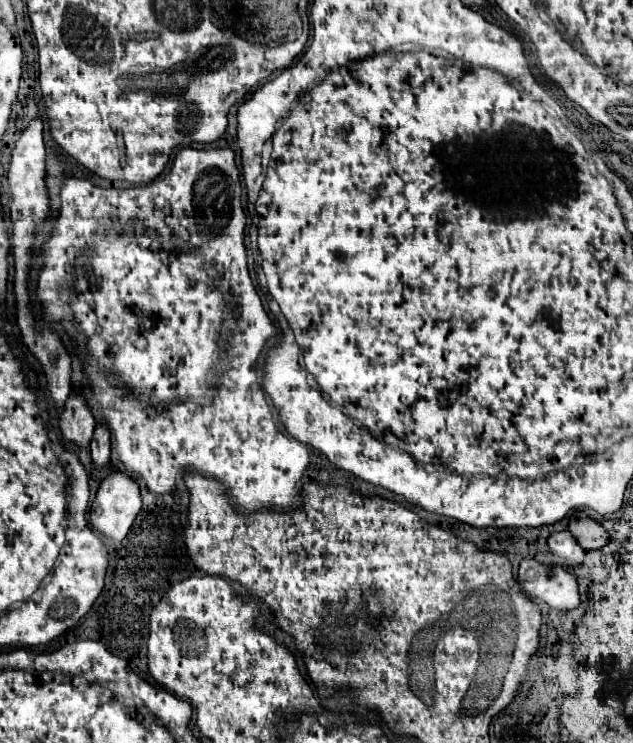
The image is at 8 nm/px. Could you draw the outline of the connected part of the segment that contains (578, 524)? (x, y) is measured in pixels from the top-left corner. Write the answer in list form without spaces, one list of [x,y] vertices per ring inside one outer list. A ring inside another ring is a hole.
[[[582,511],[572,513],[572,517],[568,521],[568,531],[574,535],[574,539],[578,541],[578,545],[584,551],[600,549],[608,541],[608,533],[596,521],[592,521],[590,517],[586,517]]]

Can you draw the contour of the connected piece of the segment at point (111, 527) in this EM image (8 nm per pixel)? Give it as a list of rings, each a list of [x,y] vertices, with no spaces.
[[[116,471],[110,473],[90,507],[88,521],[94,531],[112,541],[122,541],[130,531],[136,515],[140,513],[140,489],[134,479]]]

